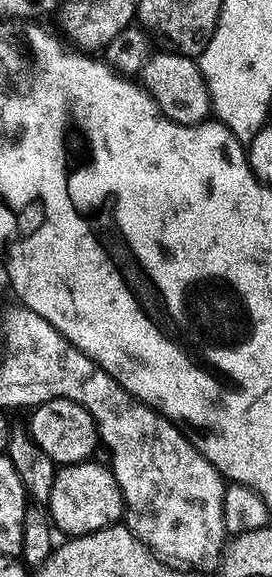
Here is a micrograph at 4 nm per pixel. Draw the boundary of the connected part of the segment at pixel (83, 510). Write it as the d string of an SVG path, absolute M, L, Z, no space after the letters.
M86 461L84 463L71 463L62 466L57 472L53 488L49 494L47 504L47 514L52 526L59 532L66 531L64 534L69 537L78 535L89 535L92 531L102 531L104 527L112 527L122 518L125 509L125 498L121 495L119 485L115 481L112 470L101 463Z

